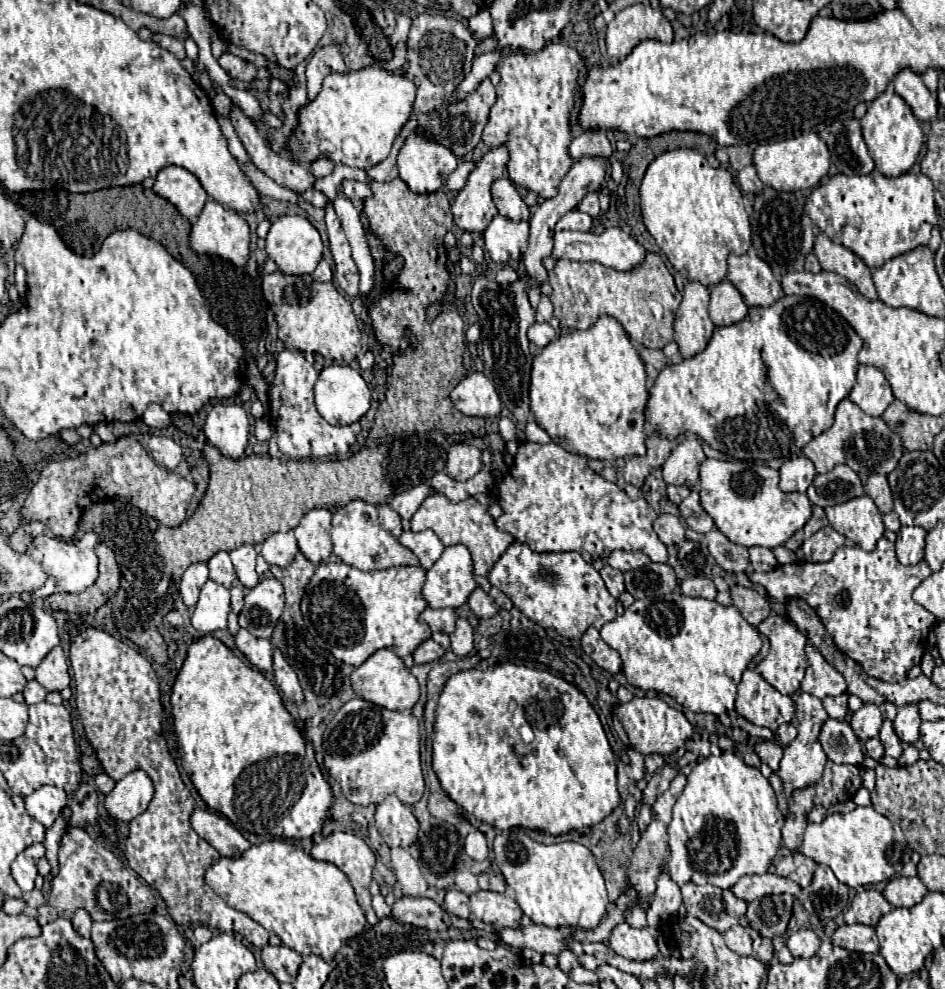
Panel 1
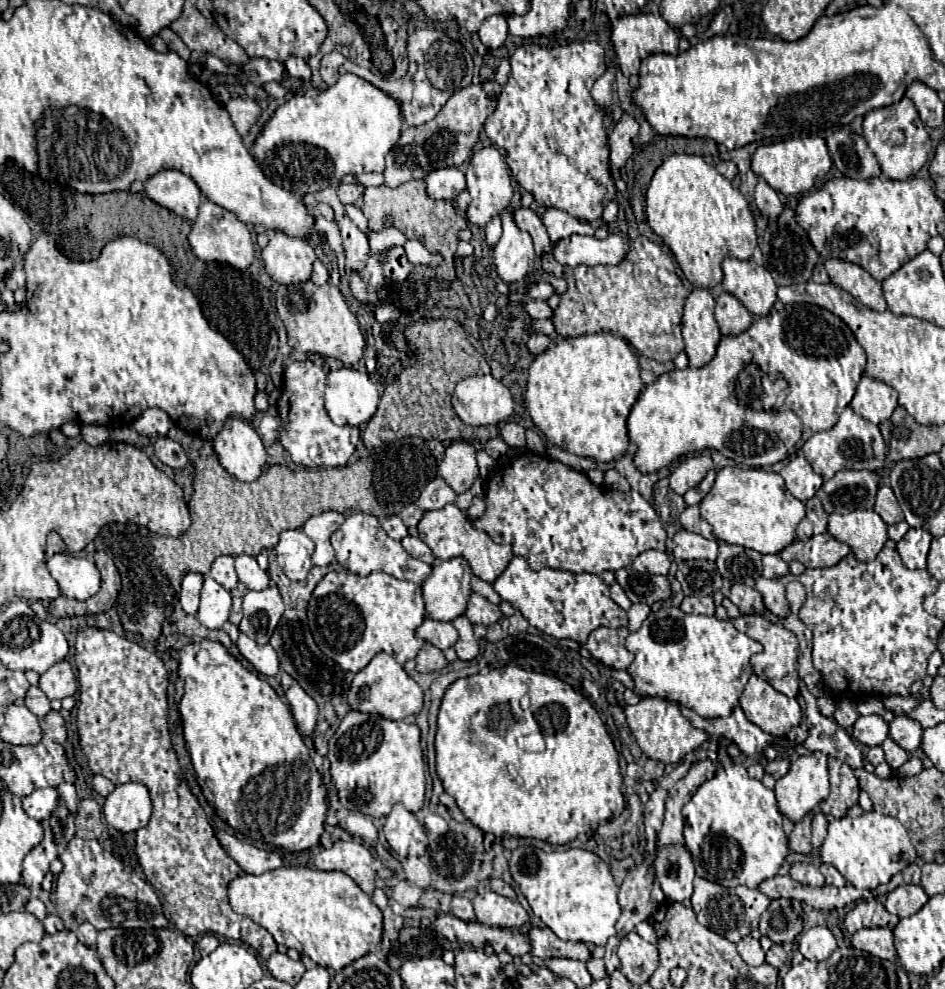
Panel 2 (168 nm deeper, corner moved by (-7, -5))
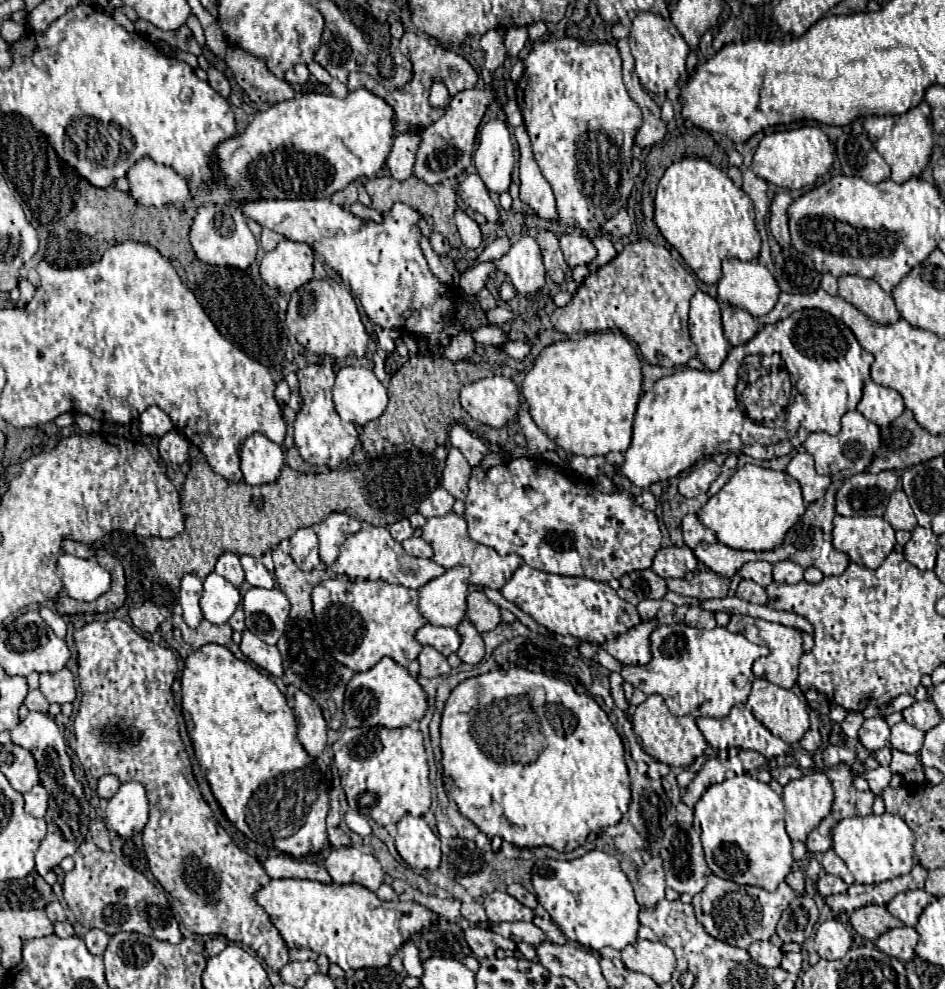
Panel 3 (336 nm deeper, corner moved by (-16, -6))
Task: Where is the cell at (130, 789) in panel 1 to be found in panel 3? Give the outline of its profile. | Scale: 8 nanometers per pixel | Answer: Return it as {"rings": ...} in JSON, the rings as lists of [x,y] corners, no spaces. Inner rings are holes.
{"rings":[[[124,783],[108,801],[106,825],[120,837],[132,837],[148,823],[148,799],[142,783]]]}

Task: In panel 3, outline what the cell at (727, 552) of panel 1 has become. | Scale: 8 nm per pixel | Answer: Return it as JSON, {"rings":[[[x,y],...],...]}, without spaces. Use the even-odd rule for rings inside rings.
{"rings":[[[752,561],[740,567],[738,575],[742,579],[756,581],[760,587],[768,587],[772,583],[772,565],[768,561]]]}

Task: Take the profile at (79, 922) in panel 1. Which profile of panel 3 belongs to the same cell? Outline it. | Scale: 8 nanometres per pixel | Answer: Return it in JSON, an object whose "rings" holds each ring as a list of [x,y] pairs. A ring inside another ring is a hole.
{"rings":[[[90,929],[84,935],[84,941],[86,941],[86,947],[92,955],[102,955],[108,945],[108,935],[102,929]]]}

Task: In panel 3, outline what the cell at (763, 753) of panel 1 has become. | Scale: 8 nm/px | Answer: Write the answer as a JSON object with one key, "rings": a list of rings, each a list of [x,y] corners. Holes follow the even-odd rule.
{"rings":[[[778,765],[778,767],[772,767],[770,769],[770,775],[780,783],[780,785],[786,785],[788,781],[792,779],[800,779],[804,775],[804,771],[796,765]]]}

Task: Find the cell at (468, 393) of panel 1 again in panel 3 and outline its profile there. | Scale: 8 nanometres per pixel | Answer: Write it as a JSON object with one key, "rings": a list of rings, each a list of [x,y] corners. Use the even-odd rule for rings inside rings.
{"rings":[[[492,375],[464,385],[460,391],[460,403],[472,419],[490,427],[504,427],[520,409],[520,393],[512,379]]]}

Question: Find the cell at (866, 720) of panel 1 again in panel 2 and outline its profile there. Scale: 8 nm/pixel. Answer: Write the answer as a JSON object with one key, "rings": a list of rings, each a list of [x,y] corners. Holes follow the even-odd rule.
{"rings":[[[859,716],[853,724],[853,738],[867,746],[879,746],[889,734],[889,726],[881,716]]]}

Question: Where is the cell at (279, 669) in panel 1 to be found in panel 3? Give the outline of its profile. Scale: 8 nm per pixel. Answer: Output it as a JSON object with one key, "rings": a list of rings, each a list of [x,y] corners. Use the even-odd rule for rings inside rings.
{"rings":[[[296,689],[294,693],[294,715],[298,721],[298,739],[304,745],[304,749],[318,757],[326,747],[326,721],[322,717],[322,711],[318,703],[306,695],[304,691]]]}

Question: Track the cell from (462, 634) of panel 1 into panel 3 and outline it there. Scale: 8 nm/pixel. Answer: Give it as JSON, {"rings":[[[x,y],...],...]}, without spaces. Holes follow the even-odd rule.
{"rings":[[[468,617],[456,627],[456,631],[462,637],[462,645],[456,651],[458,657],[462,659],[462,663],[478,665],[482,661],[482,657],[484,657],[484,641],[482,641],[480,633],[476,631],[476,627],[470,623]]]}

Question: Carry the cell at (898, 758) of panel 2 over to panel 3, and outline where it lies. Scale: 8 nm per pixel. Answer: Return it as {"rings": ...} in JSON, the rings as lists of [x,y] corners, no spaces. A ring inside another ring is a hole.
{"rings":[[[890,749],[892,751],[892,763],[890,763],[890,769],[892,773],[898,773],[898,775],[904,775],[908,771],[912,771],[916,765],[918,765],[918,759],[916,755],[910,755],[910,753],[902,753],[898,749]]]}

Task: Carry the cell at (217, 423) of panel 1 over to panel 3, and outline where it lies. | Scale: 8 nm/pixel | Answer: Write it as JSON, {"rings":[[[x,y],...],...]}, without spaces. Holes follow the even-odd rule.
{"rings":[[[252,433],[240,447],[240,469],[248,485],[272,483],[280,477],[284,453],[280,445],[272,443],[260,433]]]}

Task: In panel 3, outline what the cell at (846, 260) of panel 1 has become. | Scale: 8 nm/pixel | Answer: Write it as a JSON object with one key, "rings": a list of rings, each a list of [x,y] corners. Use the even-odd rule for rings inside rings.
{"rings":[[[842,275],[838,277],[838,295],[880,325],[890,325],[900,319],[892,295],[886,293],[874,279]]]}

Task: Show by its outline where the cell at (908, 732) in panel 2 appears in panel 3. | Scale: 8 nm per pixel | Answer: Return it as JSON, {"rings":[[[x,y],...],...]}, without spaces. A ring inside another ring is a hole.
{"rings":[[[900,721],[898,725],[892,727],[892,735],[890,735],[890,743],[894,749],[904,751],[904,753],[912,753],[916,755],[920,751],[920,747],[924,745],[924,733],[916,727],[912,727],[906,721]]]}

